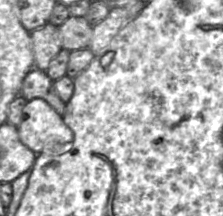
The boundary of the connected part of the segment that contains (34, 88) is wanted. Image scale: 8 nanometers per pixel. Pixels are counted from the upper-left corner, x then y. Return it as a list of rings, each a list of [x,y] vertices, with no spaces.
[[[33,68],[24,78],[20,94],[28,101],[34,98],[44,99],[63,117],[66,103],[58,96],[54,81],[43,70]]]

